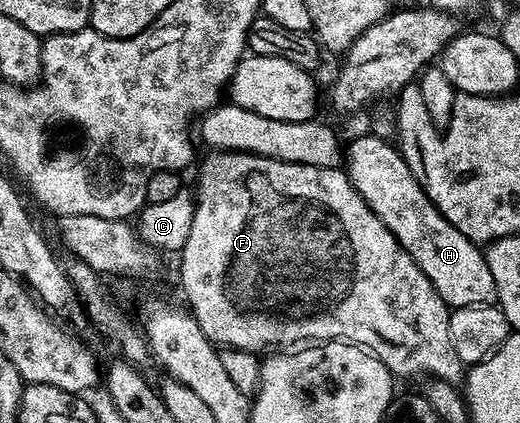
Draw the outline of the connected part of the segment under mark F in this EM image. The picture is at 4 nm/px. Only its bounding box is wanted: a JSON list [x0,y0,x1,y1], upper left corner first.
[180,144,464,384]

